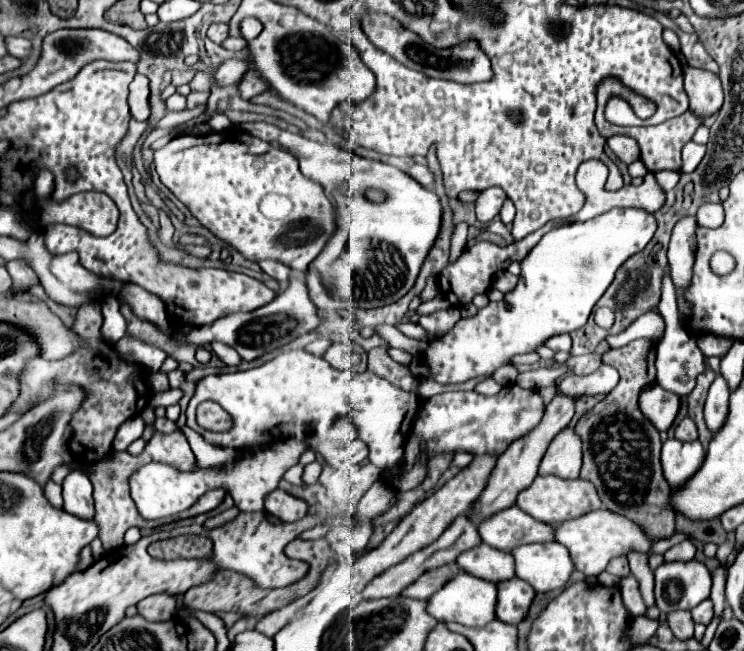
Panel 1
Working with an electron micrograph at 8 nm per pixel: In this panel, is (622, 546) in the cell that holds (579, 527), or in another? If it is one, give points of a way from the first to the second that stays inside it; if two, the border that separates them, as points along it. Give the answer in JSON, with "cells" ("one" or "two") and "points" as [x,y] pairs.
{"cells":"one","points":[[599,543]]}

